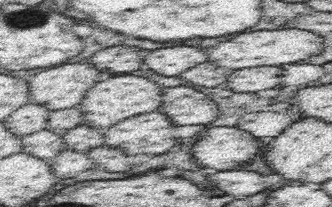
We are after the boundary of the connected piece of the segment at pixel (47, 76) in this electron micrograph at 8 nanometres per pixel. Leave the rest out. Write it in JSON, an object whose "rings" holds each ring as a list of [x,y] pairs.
{"rings":[[[62,64],[35,72],[28,78],[30,100],[46,104],[50,111],[80,105],[100,73],[92,64]]]}

